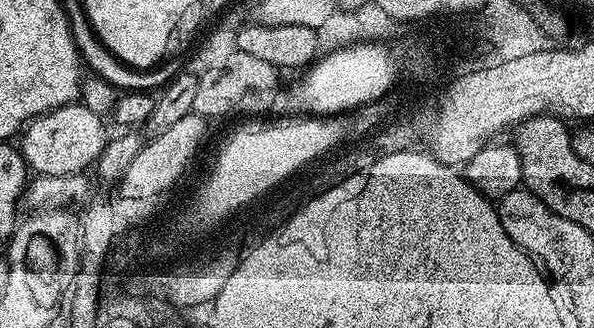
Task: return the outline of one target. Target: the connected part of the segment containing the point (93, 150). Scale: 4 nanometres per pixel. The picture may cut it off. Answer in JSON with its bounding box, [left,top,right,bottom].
[17,102,109,176]

